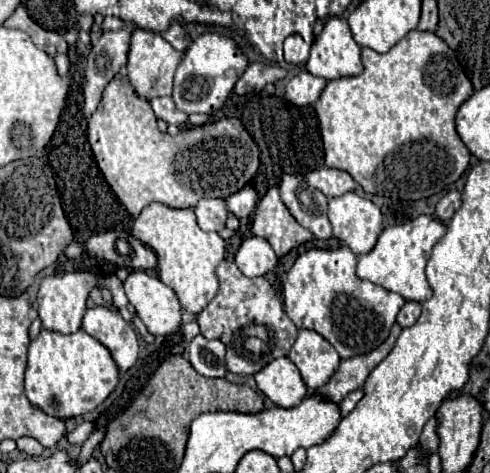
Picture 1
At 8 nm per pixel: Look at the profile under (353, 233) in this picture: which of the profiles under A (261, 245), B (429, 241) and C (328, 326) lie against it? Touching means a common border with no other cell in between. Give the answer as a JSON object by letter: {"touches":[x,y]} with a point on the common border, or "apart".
{"A":"apart","B":{"touches":[374,244]},"C":{"touches":[351,249]}}

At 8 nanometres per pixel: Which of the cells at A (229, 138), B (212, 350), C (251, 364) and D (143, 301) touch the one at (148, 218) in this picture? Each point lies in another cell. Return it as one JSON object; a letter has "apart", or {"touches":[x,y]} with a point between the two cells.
{"A":{"touches":[163,204]},"B":"apart","C":{"touches":[218,285]},"D":{"touches":[171,288]}}

